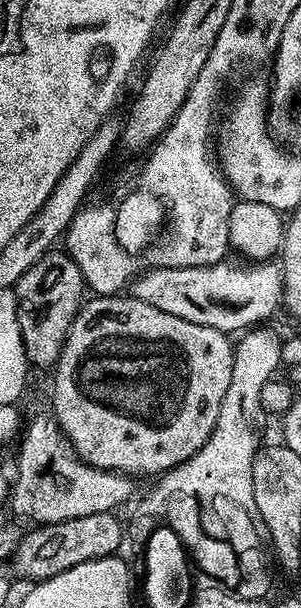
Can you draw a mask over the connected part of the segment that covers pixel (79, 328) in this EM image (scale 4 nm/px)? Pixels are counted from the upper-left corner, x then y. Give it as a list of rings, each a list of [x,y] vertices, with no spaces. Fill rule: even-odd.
[[[127,293],[100,295],[84,302],[71,323],[69,333],[63,342],[59,359],[55,362],[53,374],[55,384],[51,387],[51,403],[53,414],[59,428],[66,435],[71,447],[86,463],[102,471],[118,471],[121,475],[152,475],[158,477],[164,471],[170,471],[178,463],[184,463],[189,457],[200,454],[210,439],[215,435],[217,413],[221,413],[221,401],[225,401],[225,392],[229,390],[229,377],[233,377],[233,361],[235,348],[232,340],[224,332],[209,329],[205,325],[193,325],[193,321],[181,321],[181,317],[173,317],[173,313],[161,313],[161,309],[153,309],[145,301],[132,297]]]

